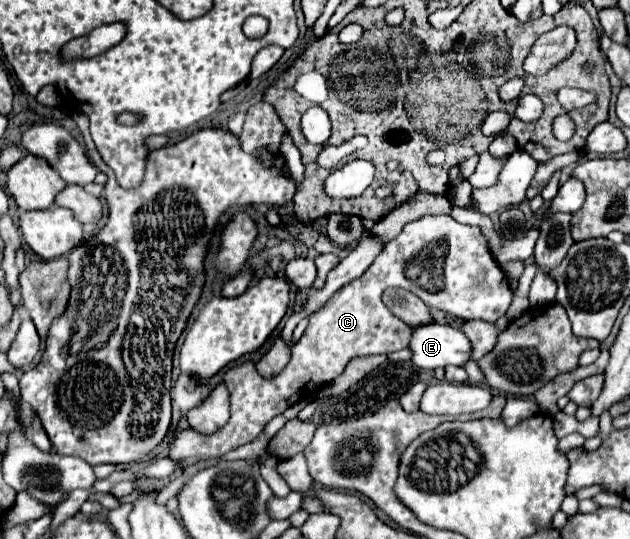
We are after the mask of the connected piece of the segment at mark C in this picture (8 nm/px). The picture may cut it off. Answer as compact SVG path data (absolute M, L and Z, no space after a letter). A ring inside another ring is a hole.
M447 216L419 218L419 220L409 222L397 238L393 238L389 244L385 244L385 248L381 250L377 260L373 260L373 264L365 270L365 274L361 278L343 286L341 292L337 292L333 298L329 298L327 304L309 318L309 326L307 326L305 334L293 346L291 362L279 374L265 378L257 372L253 362L243 362L243 364L229 368L225 372L223 380L231 392L231 418L229 418L229 422L225 426L221 426L217 432L213 432L211 436L203 436L201 432L193 430L193 428L179 428L175 434L175 440L171 442L171 448L169 448L169 458L173 462L177 462L175 470L185 470L187 466L193 466L201 460L221 458L227 452L231 452L247 442L253 442L265 430L269 420L283 414L295 402L303 400L303 396L315 396L317 390L321 390L325 384L335 380L345 370L345 366L351 358L371 356L371 354L389 354L389 352L407 348L411 328L407 324L403 324L399 318L393 318L393 314L381 302L381 294L389 286L405 288L405 290L417 294L419 298L423 298L425 304L431 304L433 308L439 308L439 310L449 312L449 314L463 318L463 320L481 318L485 322L495 322L497 318L501 318L507 312L511 298L513 298L513 294L509 290L507 276L499 268L499 264L493 260L493 254L489 254L487 238L483 236L483 232L477 226L459 224L457 220L447 218Z

